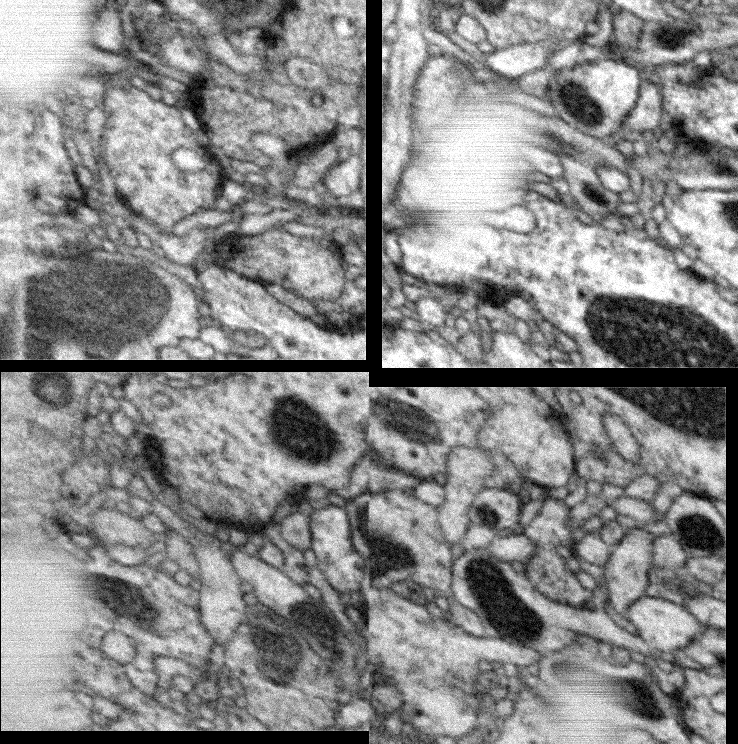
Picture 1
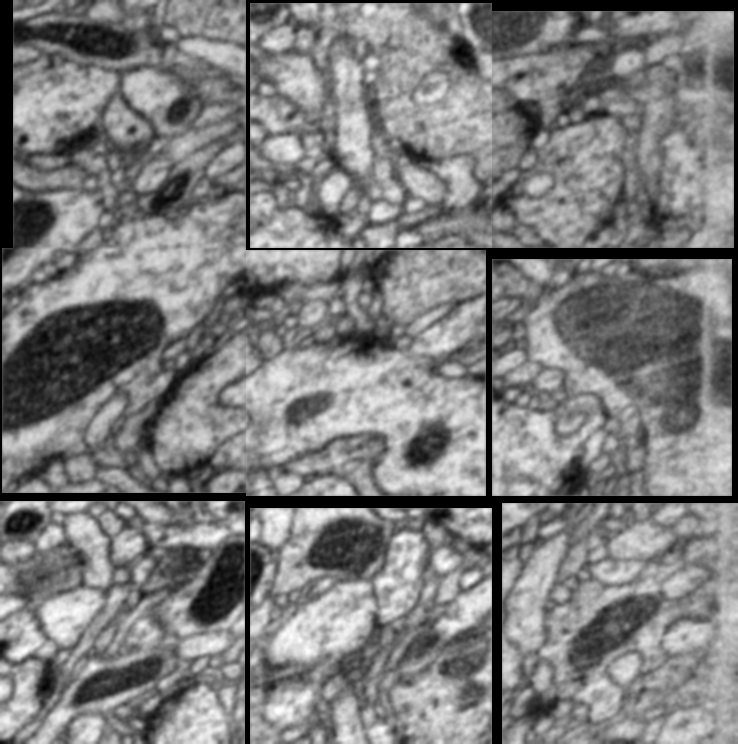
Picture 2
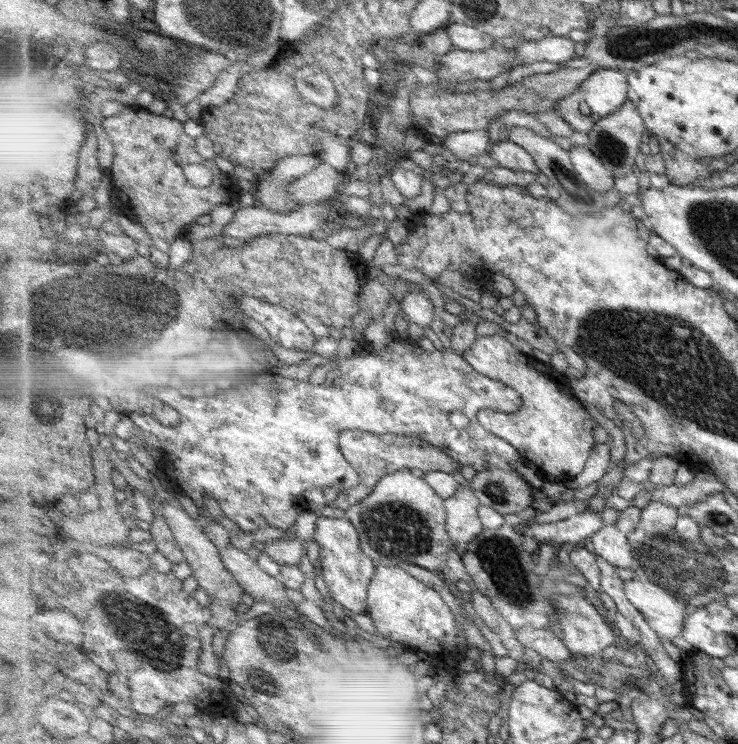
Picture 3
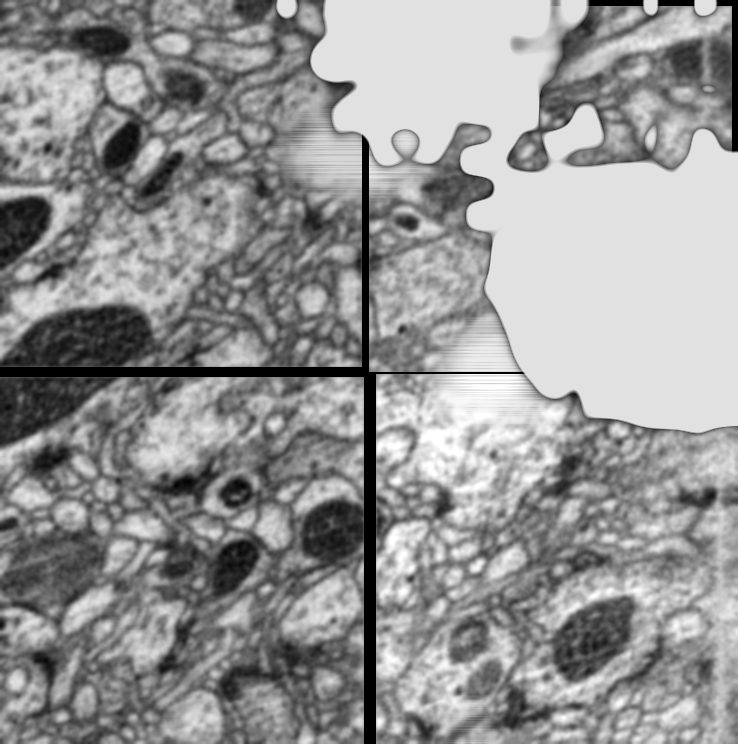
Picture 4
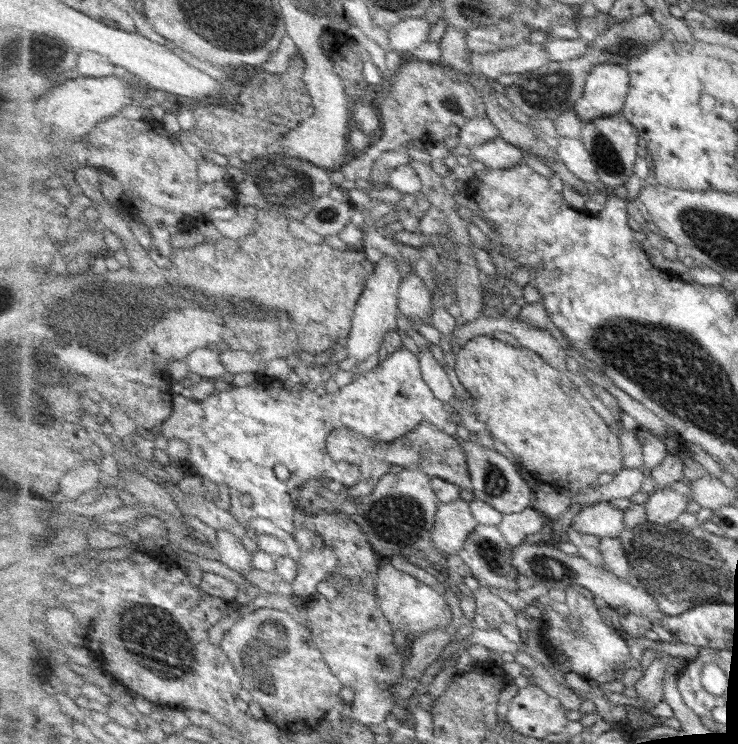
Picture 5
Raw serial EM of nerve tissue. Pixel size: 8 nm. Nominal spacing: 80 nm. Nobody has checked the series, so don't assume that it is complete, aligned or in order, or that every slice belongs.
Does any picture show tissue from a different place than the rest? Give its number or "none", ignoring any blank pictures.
none

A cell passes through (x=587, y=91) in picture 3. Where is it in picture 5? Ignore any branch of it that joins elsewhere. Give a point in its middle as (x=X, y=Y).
(x=606, y=92)

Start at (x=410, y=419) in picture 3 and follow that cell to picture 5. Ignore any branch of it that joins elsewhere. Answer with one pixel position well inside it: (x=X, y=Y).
(x=235, y=438)

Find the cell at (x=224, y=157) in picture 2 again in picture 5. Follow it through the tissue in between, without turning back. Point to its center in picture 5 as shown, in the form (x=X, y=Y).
(x=500, y=154)

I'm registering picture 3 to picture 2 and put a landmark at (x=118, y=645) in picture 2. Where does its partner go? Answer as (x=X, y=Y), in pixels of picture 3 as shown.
(x=618, y=640)

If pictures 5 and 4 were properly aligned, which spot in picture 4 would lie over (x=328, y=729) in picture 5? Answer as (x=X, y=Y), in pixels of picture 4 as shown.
(x=415, y=731)

